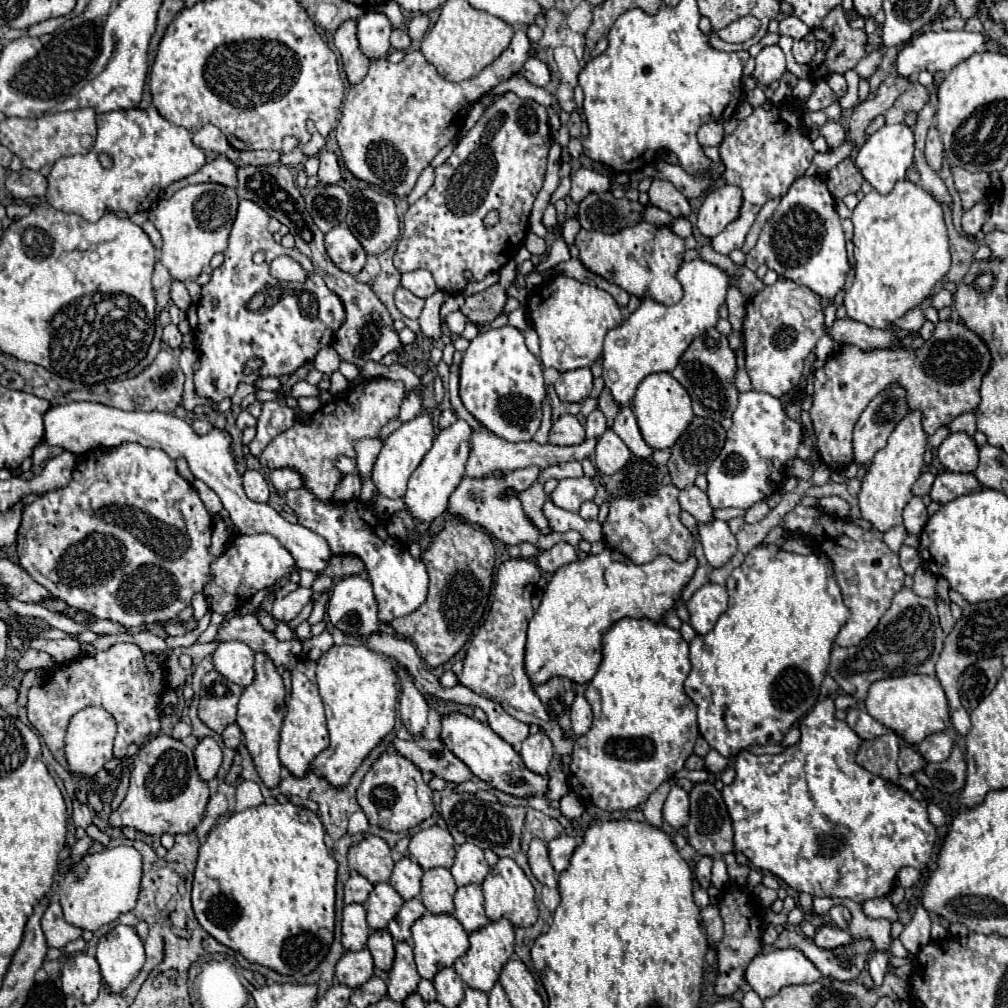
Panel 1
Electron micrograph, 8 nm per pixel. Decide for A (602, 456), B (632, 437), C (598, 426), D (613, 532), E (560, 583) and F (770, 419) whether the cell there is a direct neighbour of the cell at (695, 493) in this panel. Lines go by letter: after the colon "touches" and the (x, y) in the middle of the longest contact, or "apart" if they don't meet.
A: apart
B: apart
C: apart
D: touches (678, 500)
E: apart
F: touches (708, 500)

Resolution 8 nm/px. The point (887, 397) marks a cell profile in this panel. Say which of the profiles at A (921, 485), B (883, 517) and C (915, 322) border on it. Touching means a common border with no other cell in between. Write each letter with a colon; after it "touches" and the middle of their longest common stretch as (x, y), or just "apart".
A: apart
B: touches (888, 437)
C: apart

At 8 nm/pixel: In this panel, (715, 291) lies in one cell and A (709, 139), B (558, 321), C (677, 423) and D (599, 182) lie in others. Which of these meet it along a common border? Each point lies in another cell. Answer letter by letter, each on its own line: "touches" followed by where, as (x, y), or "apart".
A: apart
B: touches (607, 333)
C: touches (643, 379)
D: apart

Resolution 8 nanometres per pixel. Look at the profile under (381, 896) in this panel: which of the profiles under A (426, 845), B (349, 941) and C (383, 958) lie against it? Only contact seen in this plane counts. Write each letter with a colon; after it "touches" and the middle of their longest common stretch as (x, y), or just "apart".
A: apart
B: touches (366, 918)
C: touches (378, 929)

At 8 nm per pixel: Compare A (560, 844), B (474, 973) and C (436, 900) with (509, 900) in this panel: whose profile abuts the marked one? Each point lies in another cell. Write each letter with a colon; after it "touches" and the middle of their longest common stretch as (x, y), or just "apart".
A: apart
B: touches (507, 919)
C: apart

